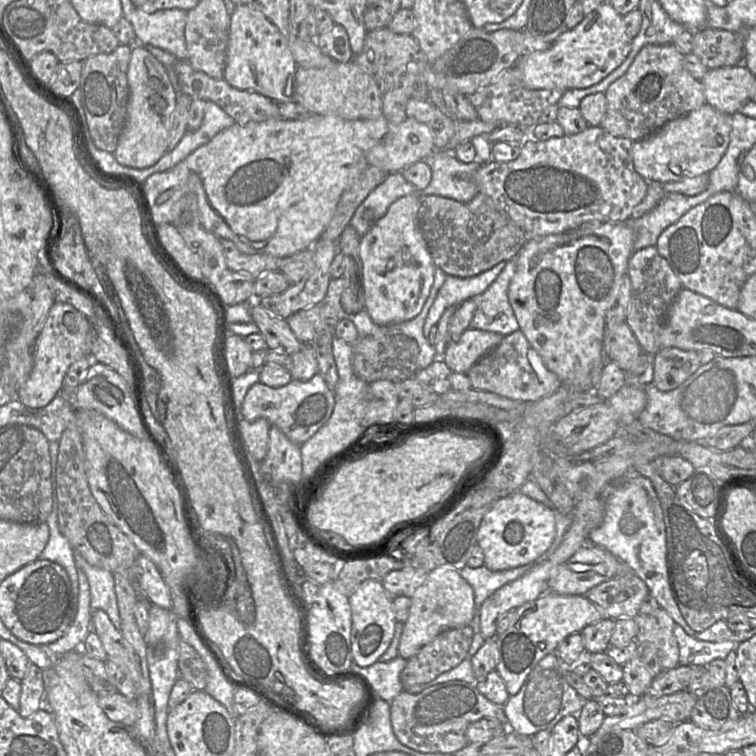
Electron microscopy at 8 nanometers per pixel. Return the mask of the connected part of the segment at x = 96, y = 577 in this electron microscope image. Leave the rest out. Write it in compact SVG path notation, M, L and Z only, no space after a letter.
M74 550L74 559L76 565L83 570L87 577L92 611L103 610L115 626L120 628L113 572L89 564L76 550Z

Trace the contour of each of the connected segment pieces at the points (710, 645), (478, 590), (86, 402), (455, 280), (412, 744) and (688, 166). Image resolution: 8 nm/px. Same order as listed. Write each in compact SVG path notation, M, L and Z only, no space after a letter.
M675 625L673 633L679 646L679 665L707 666L715 659L725 659L736 649L737 644L731 641L707 642L689 636L682 627Z
M538 558L530 564L503 571L492 571L484 565L478 568L466 566L459 570L459 573L473 588L474 601L478 613L478 609L482 603L495 591L522 577L533 567L542 562L543 561L540 561Z
M96 362L90 367L87 377L74 392L73 404L76 408L96 410L132 435L152 441L157 449L162 447L144 423L138 404L137 388L130 386L118 372L105 364Z
M507 261L500 262L491 269L472 277L447 276L425 320L423 327L425 338L427 339L429 330L439 322L446 309L458 306L463 301L485 292L506 264Z
M460 680L437 684L416 694L402 691L390 702L394 734L401 744L418 752L452 755L469 744L467 728L482 718L495 719L507 726L503 706L488 700L475 684Z
M704 103L690 113L666 123L648 137L634 142L633 164L645 180L661 184L678 182L708 174L727 151L731 133L731 115Z

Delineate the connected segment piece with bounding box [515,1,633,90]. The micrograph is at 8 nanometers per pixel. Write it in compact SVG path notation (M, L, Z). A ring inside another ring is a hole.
M606 1L585 15L583 20L574 28L561 34L548 49L519 58L515 65L521 73L521 80L524 86L533 90L570 90L585 89L602 81L623 63L632 48L633 38L627 35L622 18L623 16L618 14L613 6Z

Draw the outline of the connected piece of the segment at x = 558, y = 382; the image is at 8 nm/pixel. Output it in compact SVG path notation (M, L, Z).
M520 330L504 336L501 343L481 357L466 374L473 389L525 403L539 401L556 392L563 384L563 381L546 367L541 356Z

